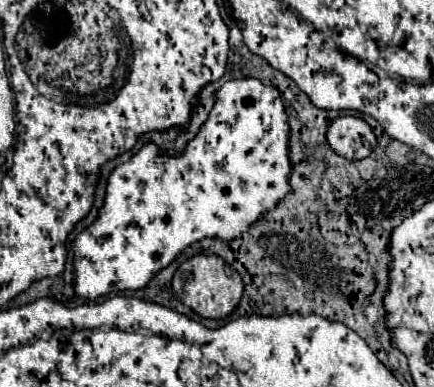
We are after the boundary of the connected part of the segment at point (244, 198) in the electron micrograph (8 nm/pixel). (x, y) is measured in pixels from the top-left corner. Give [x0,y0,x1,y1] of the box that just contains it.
[73,78,291,300]

